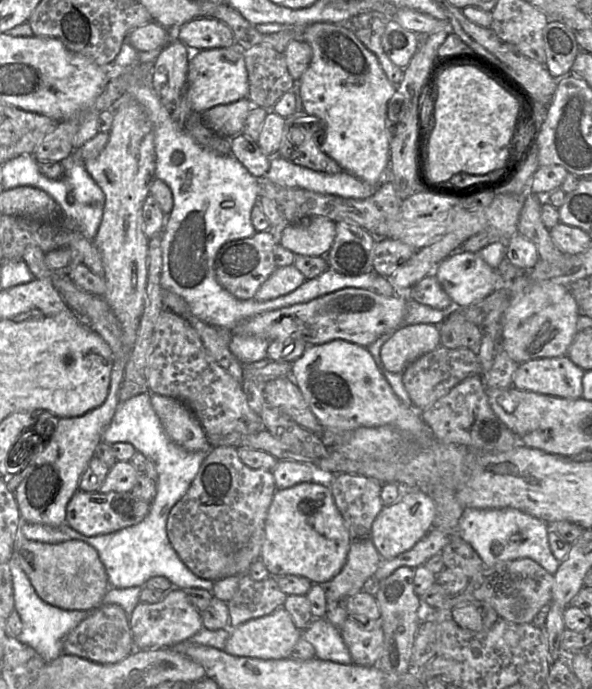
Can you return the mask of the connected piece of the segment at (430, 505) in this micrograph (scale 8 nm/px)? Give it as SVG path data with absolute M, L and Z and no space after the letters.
M407 489L396 503L382 508L372 524L369 538L382 560L389 560L421 540L433 526L435 517L436 505L431 494L424 489Z

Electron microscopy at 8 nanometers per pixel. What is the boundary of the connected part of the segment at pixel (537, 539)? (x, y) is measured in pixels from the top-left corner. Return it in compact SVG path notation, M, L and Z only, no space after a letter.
M466 508L457 530L457 534L478 553L485 567L492 567L504 561L529 558L554 575L561 562L551 552L548 532L549 525L545 521L514 508Z

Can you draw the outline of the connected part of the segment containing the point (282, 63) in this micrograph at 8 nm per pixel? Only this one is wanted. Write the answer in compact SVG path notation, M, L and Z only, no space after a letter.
M263 45L252 46L244 50L243 55L249 85L246 98L269 110L295 83L285 57L283 53Z

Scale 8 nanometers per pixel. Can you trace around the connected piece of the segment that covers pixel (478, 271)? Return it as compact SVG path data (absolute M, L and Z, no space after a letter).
M457 250L442 260L431 274L434 274L454 306L468 307L490 295L500 284L496 269L490 267L477 252Z

